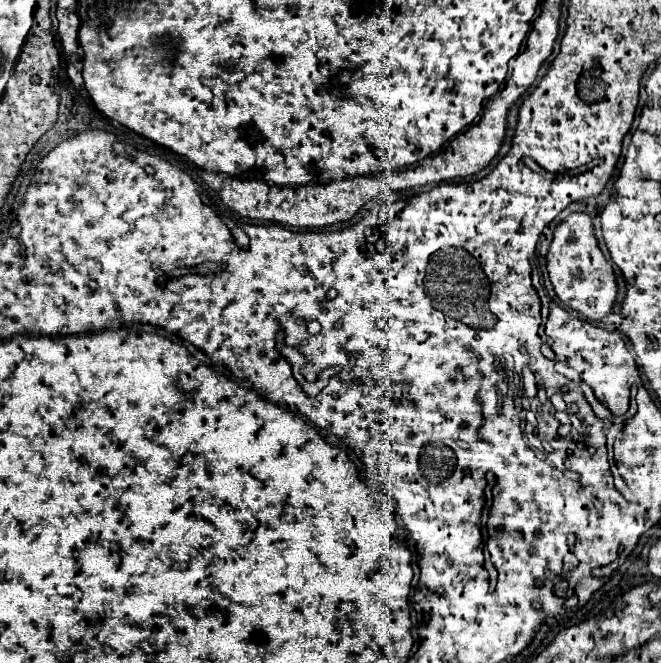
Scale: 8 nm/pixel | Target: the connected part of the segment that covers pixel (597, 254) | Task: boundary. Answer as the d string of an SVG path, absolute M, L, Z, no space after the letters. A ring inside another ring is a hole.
M574 212L558 222L554 230L552 244L546 254L548 274L558 298L564 306L576 310L580 316L588 320L600 320L610 314L612 304L616 300L616 276L610 262L604 258L602 250L598 248L598 240L594 236L592 218L584 212ZM592 260L592 266L588 262ZM600 262L600 264L594 264Z

